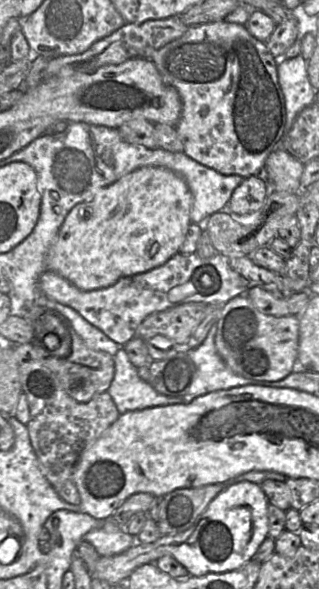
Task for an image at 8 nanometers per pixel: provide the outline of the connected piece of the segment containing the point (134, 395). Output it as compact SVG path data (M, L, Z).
M119 347L114 357L114 376L108 392L120 414L170 404L187 404L181 396L166 396L142 380L125 350Z

